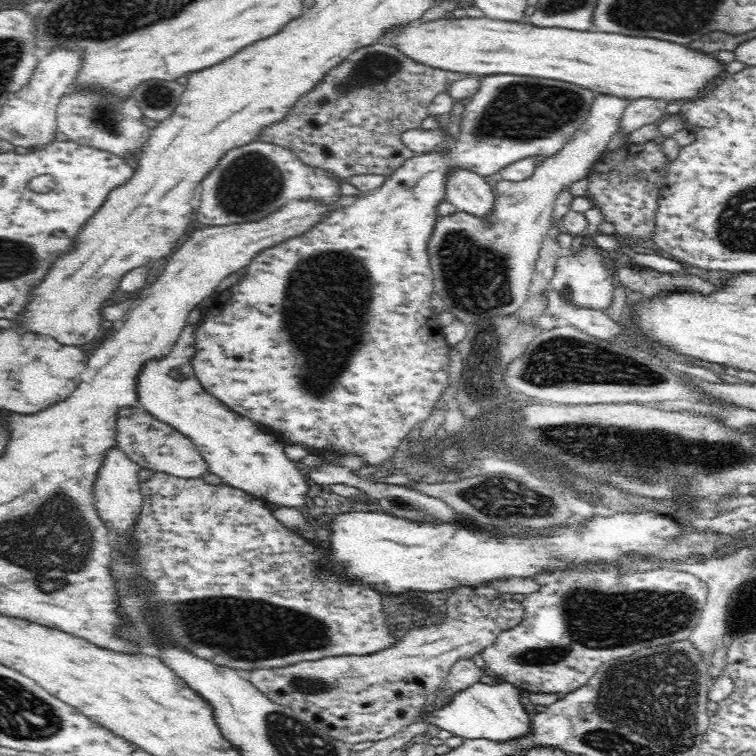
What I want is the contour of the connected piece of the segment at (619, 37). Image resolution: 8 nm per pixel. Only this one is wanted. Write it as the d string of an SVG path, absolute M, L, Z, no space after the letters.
M488 16L476 17L445 17L445 18L428 18L424 22L401 22L400 25L394 27L384 28L382 34L378 36L378 42L384 42L388 44L401 55L408 57L408 59L420 63L427 67L439 68L440 70L452 71L459 74L470 75L484 75L484 74L512 74L518 76L537 76L538 78L554 78L556 80L566 80L574 84L580 84L584 88L589 88L597 93L606 93L608 95L621 96L622 98L638 98L638 96L659 96L664 100L667 100L671 104L671 108L677 104L678 101L684 98L692 98L692 96L698 95L708 84L712 82L712 78L716 78L720 74L719 67L724 67L724 64L718 63L712 55L707 55L702 52L697 52L688 46L671 43L665 40L660 40L657 37L646 36L628 36L626 34L618 34L617 32L590 32L588 30L576 30L575 28L560 28L560 27L538 27L529 23L522 22L521 20L498 20L497 18L490 18Z

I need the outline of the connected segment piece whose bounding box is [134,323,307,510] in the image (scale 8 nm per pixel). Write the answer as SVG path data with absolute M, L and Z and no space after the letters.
M186 323L180 334L176 336L174 344L168 352L160 356L144 358L134 374L134 391L136 391L136 404L152 414L154 418L172 426L180 434L188 437L194 447L201 453L207 462L210 473L214 473L223 480L223 484L241 488L251 492L254 496L263 499L269 506L304 508L306 503L307 483L299 470L299 465L286 457L277 435L265 433L259 429L251 418L232 410L227 404L217 399L213 394L206 392L194 374L191 360L194 354L192 345L192 328L194 325Z

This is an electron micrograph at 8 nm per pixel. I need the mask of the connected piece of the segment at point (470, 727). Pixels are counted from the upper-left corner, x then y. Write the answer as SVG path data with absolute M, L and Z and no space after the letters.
M499 679L493 684L478 682L465 691L455 693L454 698L444 708L429 714L429 720L440 729L446 729L454 735L466 738L470 736L508 738L528 728L529 717L519 702L520 693L521 690L514 685Z

